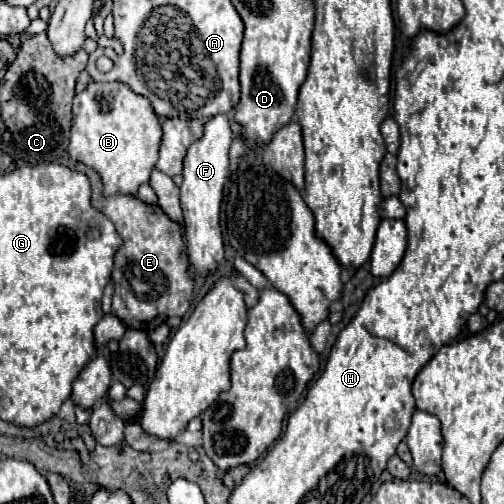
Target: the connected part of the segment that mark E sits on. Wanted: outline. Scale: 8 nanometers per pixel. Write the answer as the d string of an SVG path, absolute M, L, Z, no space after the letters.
M76 163L76 171L88 175L92 187L92 207L106 215L122 237L122 247L114 255L114 295L112 313L124 321L124 325L140 331L152 331L168 317L184 317L190 307L190 291L194 287L188 275L186 257L182 257L182 227L172 221L158 205L146 205L132 195L102 197L100 177L86 165Z

